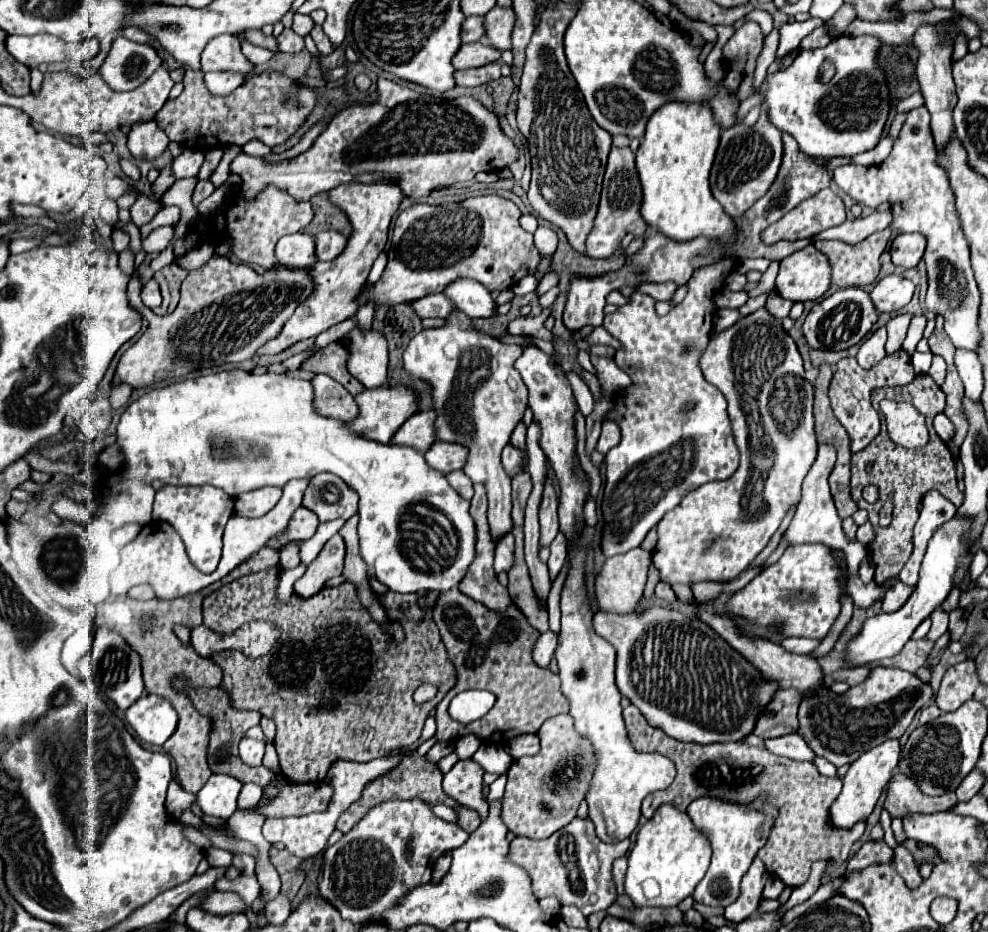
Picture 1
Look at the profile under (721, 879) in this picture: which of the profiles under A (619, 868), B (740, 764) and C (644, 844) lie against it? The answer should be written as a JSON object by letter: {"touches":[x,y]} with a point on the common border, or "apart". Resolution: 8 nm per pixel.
{"A":"apart","B":{"touches":[737,803]},"C":{"touches":[709,845]}}

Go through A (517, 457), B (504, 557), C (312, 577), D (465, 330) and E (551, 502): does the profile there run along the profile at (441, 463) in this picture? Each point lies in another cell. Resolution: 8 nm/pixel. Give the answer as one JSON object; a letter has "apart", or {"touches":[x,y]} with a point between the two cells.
{"A":"apart","B":"apart","C":"apart","D":{"touches":[456,444]},"E":"apart"}

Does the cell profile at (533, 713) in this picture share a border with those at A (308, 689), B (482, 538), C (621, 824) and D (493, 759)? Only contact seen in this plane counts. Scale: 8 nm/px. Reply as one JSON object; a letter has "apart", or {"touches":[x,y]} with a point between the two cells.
{"A":{"touches":[447,657]},"B":{"touches":[481,602]},"C":{"touches":[563,693]},"D":{"touches":[494,742]}}

